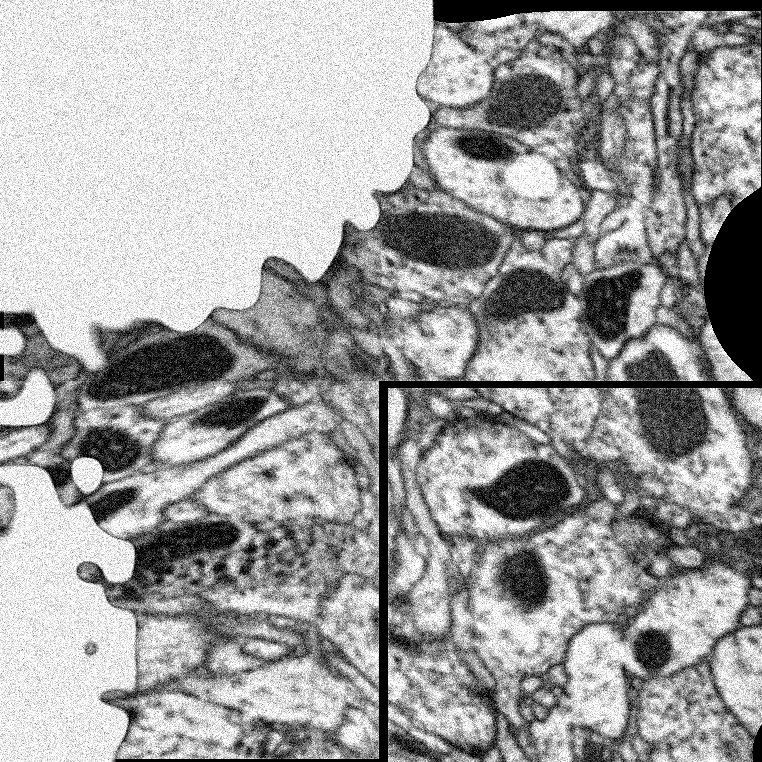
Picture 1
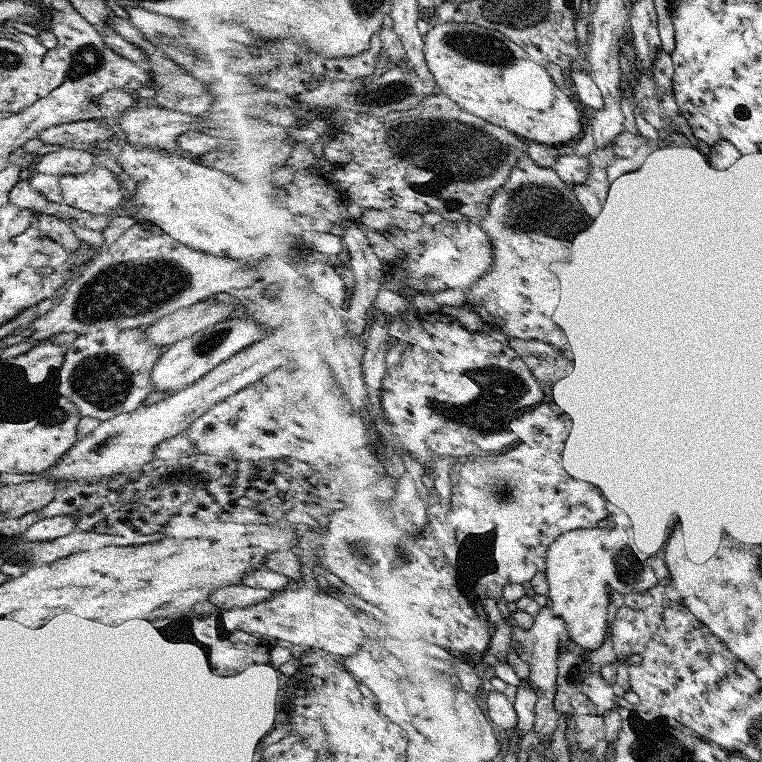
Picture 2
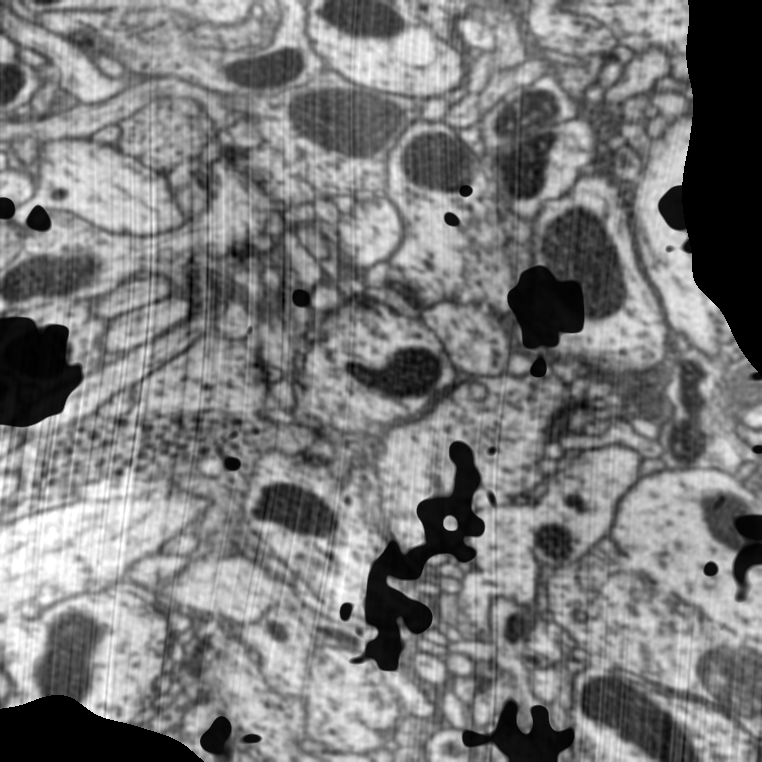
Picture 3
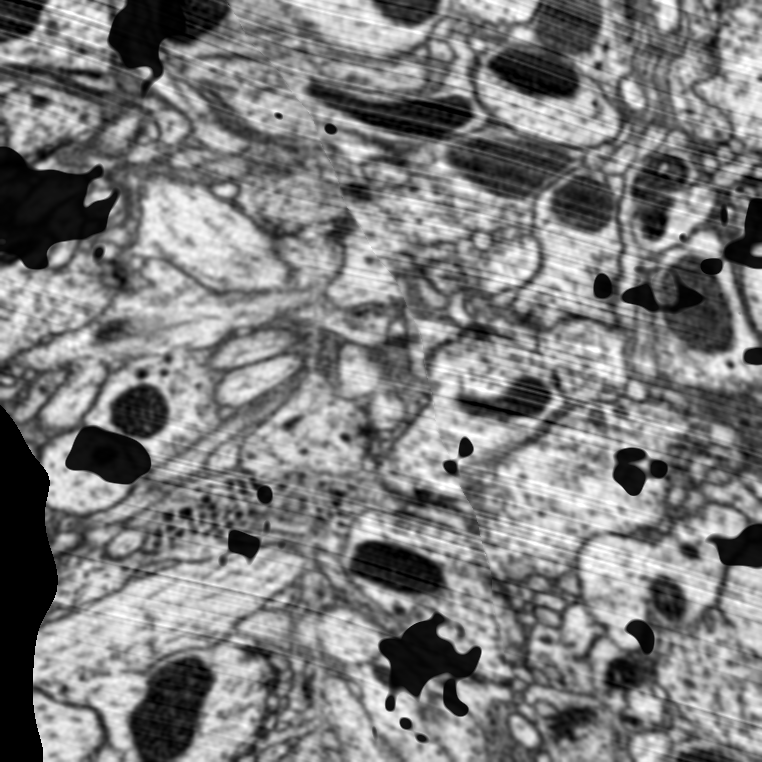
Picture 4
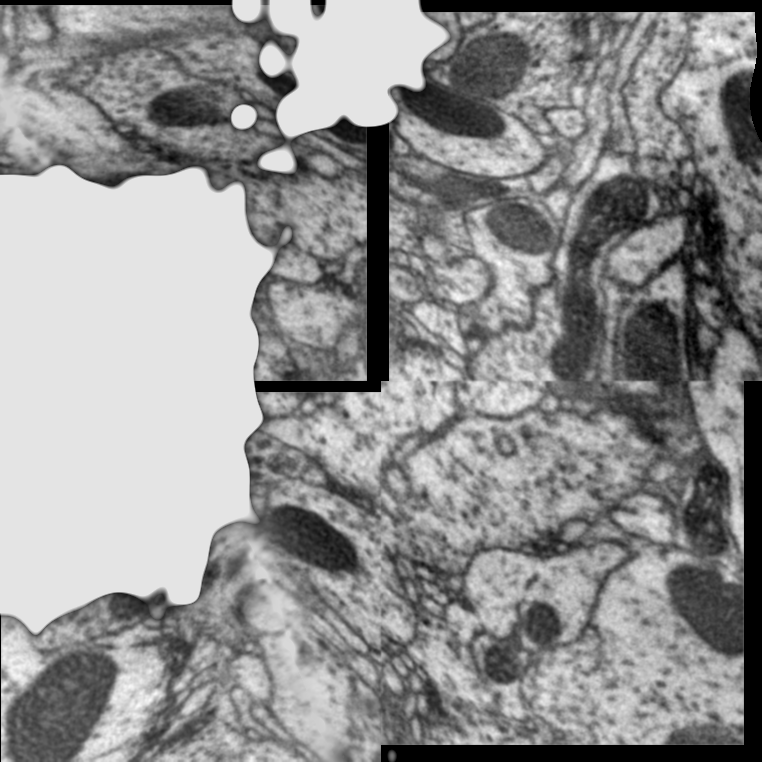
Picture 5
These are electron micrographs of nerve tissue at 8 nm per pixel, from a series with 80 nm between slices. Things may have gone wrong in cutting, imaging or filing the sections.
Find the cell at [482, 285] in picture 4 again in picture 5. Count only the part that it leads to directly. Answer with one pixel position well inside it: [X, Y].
[467, 281]

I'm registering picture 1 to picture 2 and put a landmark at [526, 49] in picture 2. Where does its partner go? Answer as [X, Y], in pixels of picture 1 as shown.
[537, 147]

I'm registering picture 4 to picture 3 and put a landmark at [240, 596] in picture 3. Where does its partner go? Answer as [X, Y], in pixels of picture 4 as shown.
[340, 640]

